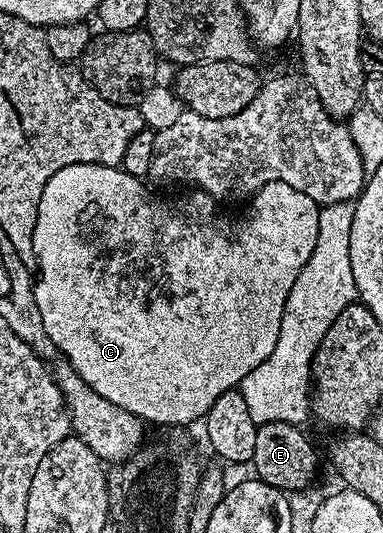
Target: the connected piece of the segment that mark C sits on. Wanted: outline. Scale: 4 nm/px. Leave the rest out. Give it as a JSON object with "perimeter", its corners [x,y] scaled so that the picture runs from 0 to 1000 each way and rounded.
{"perimeter":[[[211,306],[198,313],[144,321],[123,351],[112,351],[117,368],[102,373],[97,417],[86,428],[81,475],[97,480],[89,553],[112,614],[146,660],[204,704],[222,709],[227,720],[240,722],[245,734],[290,756],[347,773],[379,794],[402,790],[410,797],[493,797],[512,782],[533,784],[569,745],[598,732],[616,732],[632,711],[666,696],[666,689],[676,689],[676,681],[687,681],[708,659],[718,659],[718,636],[728,636],[728,606],[739,606],[749,553],[760,553],[760,538],[770,538],[781,508],[791,508],[802,486],[812,486],[812,471],[822,471],[838,392],[812,366],[791,366],[791,358],[770,358],[770,351],[721,340],[697,343],[648,371],[642,385],[650,386],[632,396],[629,409],[598,409],[587,400],[564,400],[569,379],[543,362],[522,358],[507,360],[504,370],[514,392],[483,402],[449,392],[431,377],[389,370],[379,345],[371,334],[326,330],[324,317],[313,313],[245,313],[232,306]]]}

